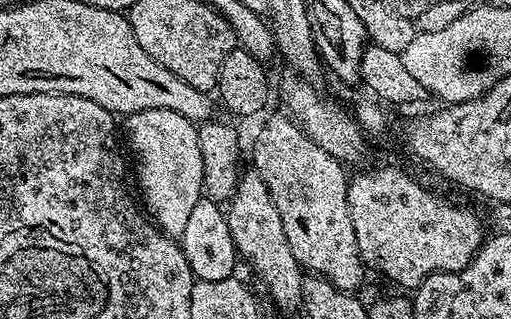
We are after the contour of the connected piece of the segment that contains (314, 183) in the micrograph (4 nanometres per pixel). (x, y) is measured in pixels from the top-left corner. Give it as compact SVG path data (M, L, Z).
M282 114L268 119L259 128L254 138L252 169L268 184L272 204L276 204L280 220L284 220L292 256L296 256L303 271L318 274L341 290L357 291L368 270L360 256L356 228L352 228L348 212L347 171L320 144L313 142L293 118Z

